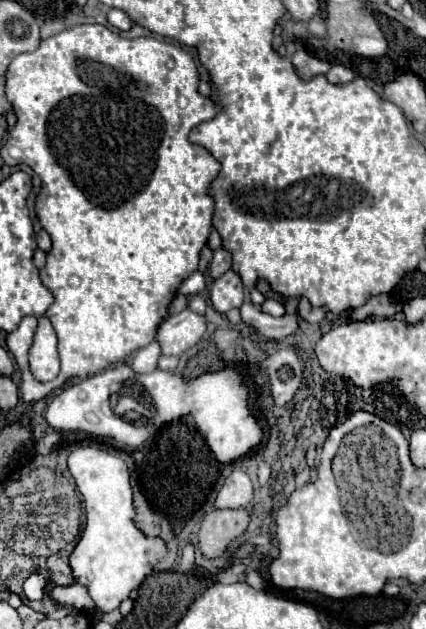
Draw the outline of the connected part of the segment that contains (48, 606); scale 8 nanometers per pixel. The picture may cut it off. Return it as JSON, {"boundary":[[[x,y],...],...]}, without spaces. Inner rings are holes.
{"boundary":[[[48,595],[42,601],[22,601],[22,603],[26,603],[30,609],[34,609],[38,613],[52,613],[58,609],[58,605]]]}

